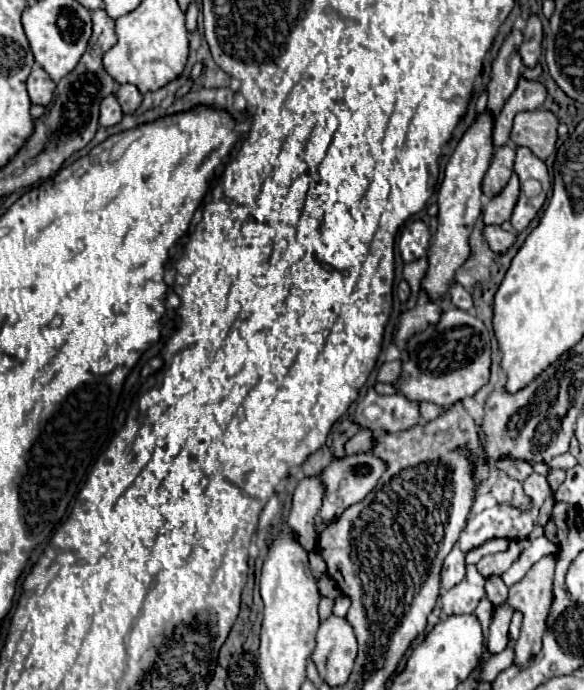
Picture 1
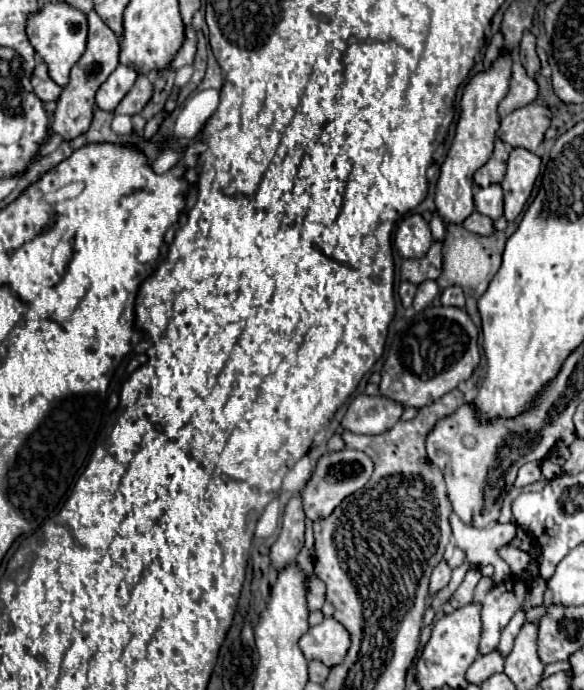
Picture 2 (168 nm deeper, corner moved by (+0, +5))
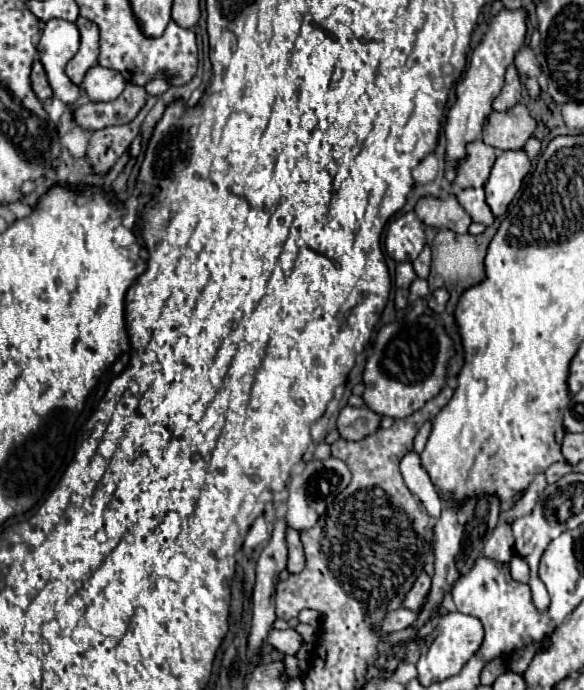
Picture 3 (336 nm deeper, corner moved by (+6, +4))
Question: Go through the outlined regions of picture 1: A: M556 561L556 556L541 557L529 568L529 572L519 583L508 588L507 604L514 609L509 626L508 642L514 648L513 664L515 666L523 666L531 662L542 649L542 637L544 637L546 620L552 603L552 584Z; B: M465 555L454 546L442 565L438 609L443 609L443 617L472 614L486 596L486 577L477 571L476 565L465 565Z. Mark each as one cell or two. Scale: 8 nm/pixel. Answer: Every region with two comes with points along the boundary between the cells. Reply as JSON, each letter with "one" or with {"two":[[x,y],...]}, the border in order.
{"A":{"two":[[514,610],[516,609],[522,614],[522,620],[519,634],[512,644]]},"B":{"two":[[466,566],[462,578],[452,587],[441,591]]}}

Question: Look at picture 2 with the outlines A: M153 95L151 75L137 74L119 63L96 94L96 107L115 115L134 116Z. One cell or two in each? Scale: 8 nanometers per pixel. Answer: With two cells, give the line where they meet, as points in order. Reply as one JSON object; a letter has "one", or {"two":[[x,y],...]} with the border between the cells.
{"A":{"two":[[138,74],[114,108],[114,111]]}}

